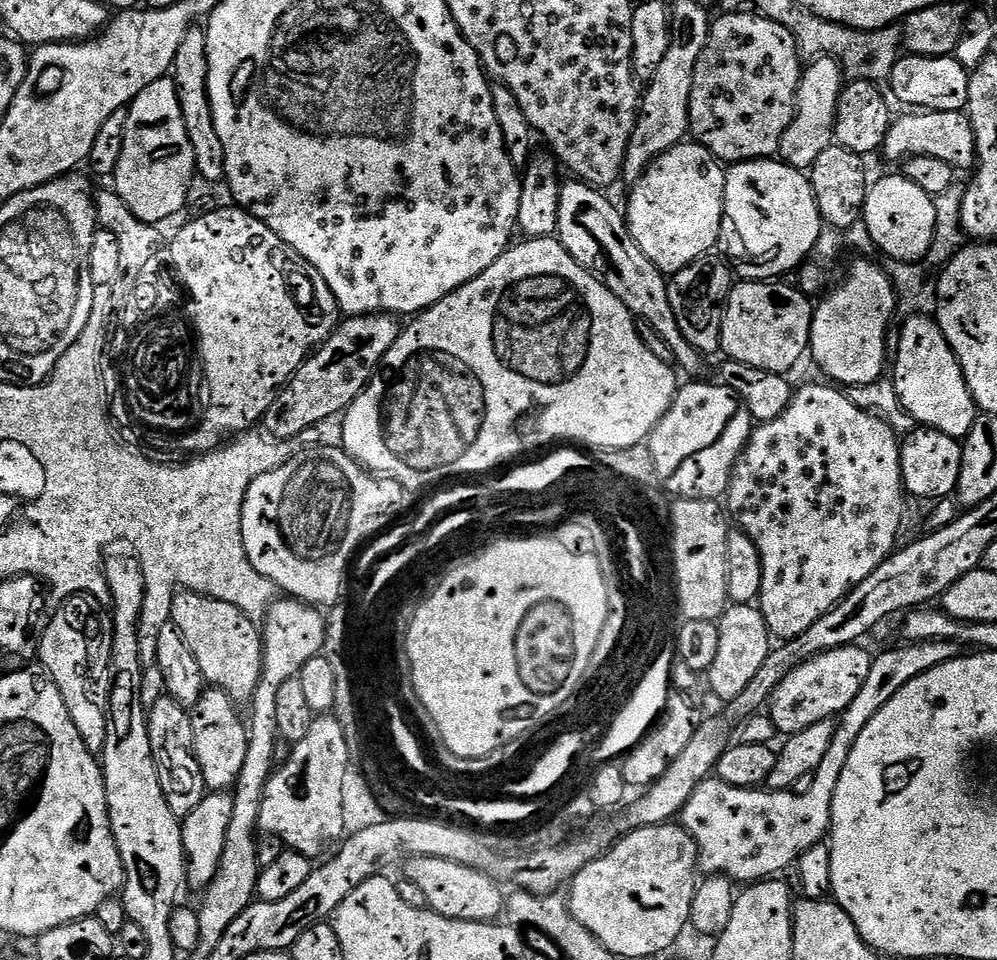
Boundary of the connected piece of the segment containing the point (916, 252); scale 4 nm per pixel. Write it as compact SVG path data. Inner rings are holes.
M902 174L884 176L868 189L862 219L869 228L875 247L889 256L889 261L915 263L923 261L934 240L935 202L926 190L914 186Z

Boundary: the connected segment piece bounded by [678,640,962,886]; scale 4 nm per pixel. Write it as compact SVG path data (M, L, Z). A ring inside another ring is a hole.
M927 640L922 644L905 643L904 648L892 648L889 652L877 655L872 662L870 678L860 687L860 692L850 702L845 712L841 712L834 730L834 738L830 750L826 750L826 758L822 758L822 766L814 773L814 786L810 790L799 794L781 794L771 790L757 790L754 788L731 788L726 782L709 778L704 780L690 794L690 802L680 811L678 820L685 832L692 837L698 846L698 868L708 876L725 876L733 882L747 886L753 882L779 877L780 872L790 869L797 863L800 856L806 854L813 846L821 843L829 835L832 826L832 799L834 790L838 790L838 778L842 778L842 770L846 770L846 762L850 758L850 750L854 750L854 742L862 730L866 730L870 718L902 690L902 686L909 684L918 674L926 674L926 670L934 670L934 666L942 666L946 662L955 660L961 655L961 645L951 640Z

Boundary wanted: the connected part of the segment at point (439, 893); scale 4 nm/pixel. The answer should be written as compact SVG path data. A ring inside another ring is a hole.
M417 856L407 861L407 879L419 886L428 899L428 908L451 920L480 922L486 924L497 919L505 911L506 896L500 893L501 885L487 871L480 868L462 866L442 858ZM500 887L500 888L499 888Z

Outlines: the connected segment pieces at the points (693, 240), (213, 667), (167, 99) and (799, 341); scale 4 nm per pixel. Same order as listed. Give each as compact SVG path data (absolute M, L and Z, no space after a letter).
M695 142L675 144L644 173L626 207L628 232L638 250L665 274L675 274L695 260L703 260L720 238L724 220L725 169Z
M177 591L172 599L170 621L180 631L180 637L190 646L205 681L213 688L221 688L237 702L251 701L263 670L264 645L257 621L246 618L238 606L215 600L197 592Z
M170 78L150 82L138 98L128 105L126 118L126 138L122 146L122 158L114 173L114 191L125 200L125 205L140 220L150 225L163 225L163 220L185 211L188 197L193 191L192 179L197 179L194 146L190 146L190 138L186 134L186 122L182 122L182 106L178 102L176 83Z
M745 280L737 283L733 287L731 294L728 296L728 305L724 307L724 321L722 322L722 338L720 339L720 347L723 355L728 360L737 360L742 362L746 366L754 366L758 370L763 372L778 372L781 374L788 374L788 371L799 362L800 359L805 359L806 353L809 351L808 339L810 338L810 330L812 329L812 313L814 311L814 304L811 299L803 294L799 287L793 286L792 288L788 284L782 284L784 282L769 282L766 280Z

